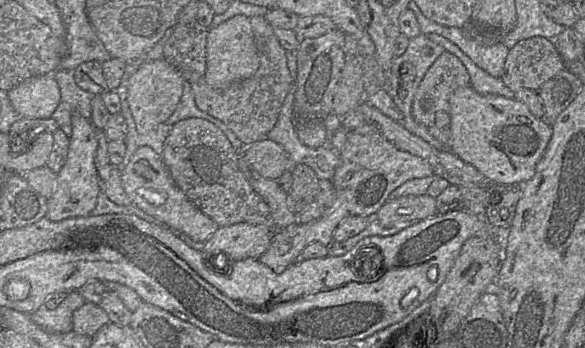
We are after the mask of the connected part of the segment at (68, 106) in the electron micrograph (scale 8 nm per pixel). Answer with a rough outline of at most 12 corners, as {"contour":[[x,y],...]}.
{"contour":[[74,70],[53,76],[60,102],[51,118],[71,137],[71,115],[91,118],[94,94],[75,82]]}

